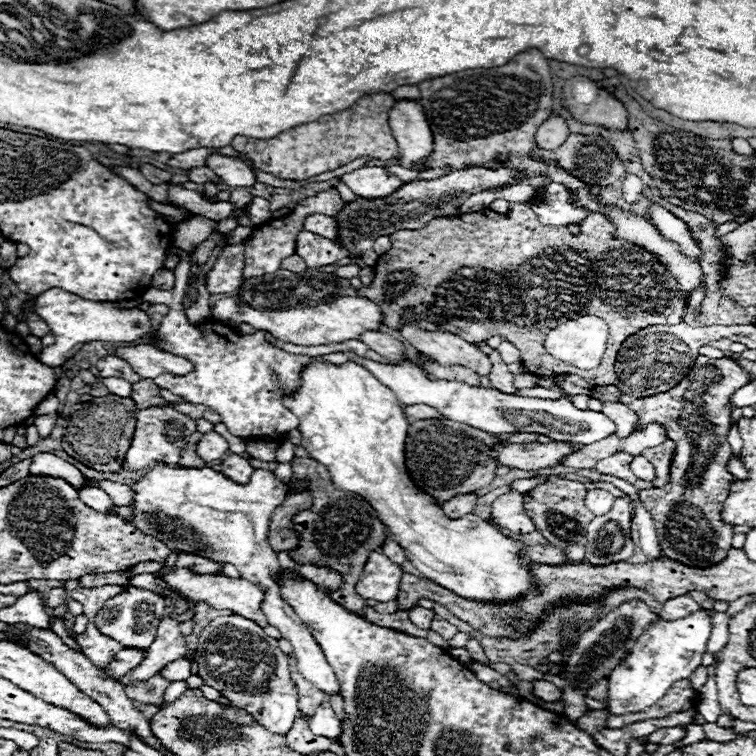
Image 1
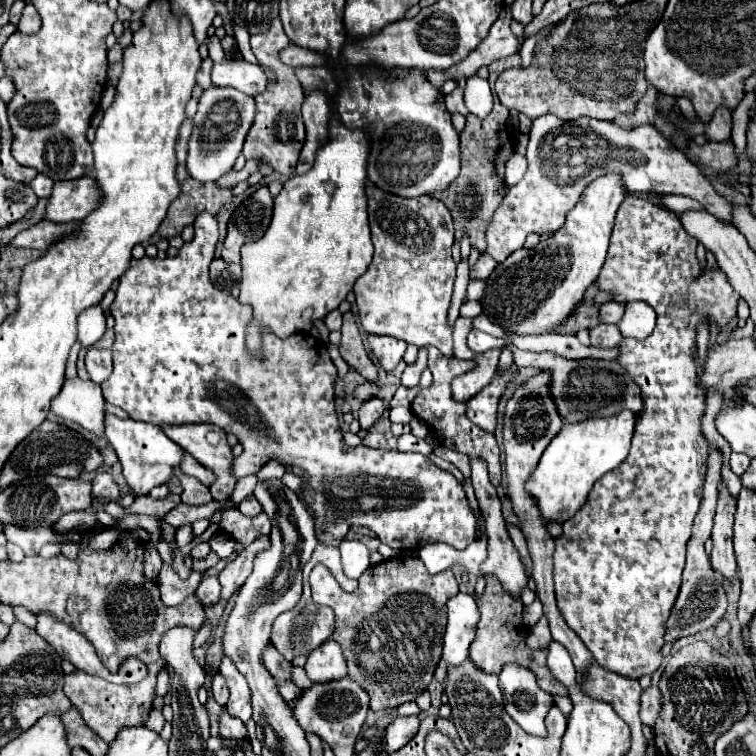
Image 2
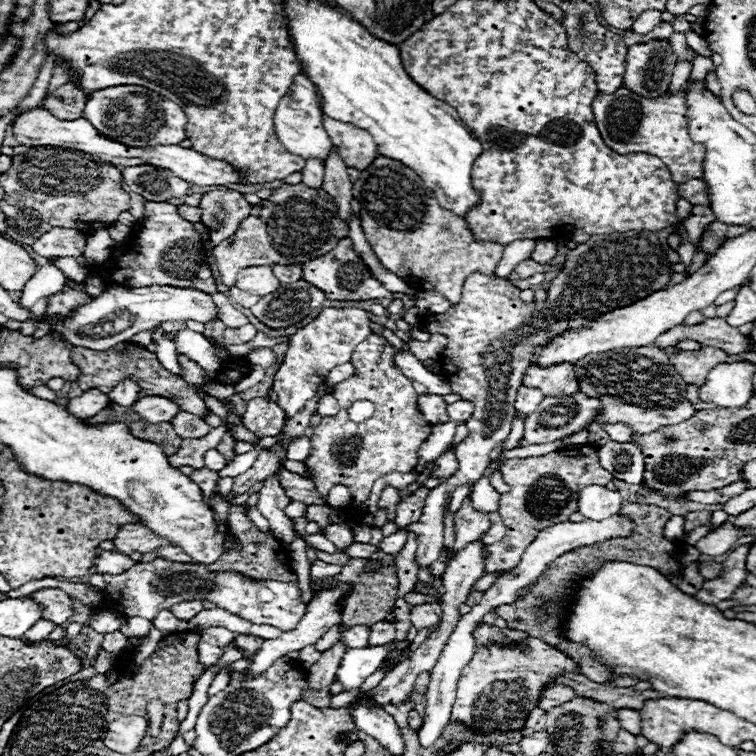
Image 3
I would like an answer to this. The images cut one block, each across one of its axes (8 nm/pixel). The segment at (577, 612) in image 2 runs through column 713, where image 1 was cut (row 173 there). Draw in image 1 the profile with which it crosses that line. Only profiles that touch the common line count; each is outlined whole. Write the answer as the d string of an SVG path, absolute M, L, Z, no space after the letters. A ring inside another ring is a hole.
M389 93L366 95L340 114L326 114L316 122L308 122L308 126L294 126L292 130L286 130L284 134L268 140L250 140L246 136L236 136L232 140L232 148L248 154L256 168L260 168L262 172L270 172L282 180L304 180L318 176L362 156L374 160L394 160L398 158L398 146L388 126L388 112L394 102L396 100Z

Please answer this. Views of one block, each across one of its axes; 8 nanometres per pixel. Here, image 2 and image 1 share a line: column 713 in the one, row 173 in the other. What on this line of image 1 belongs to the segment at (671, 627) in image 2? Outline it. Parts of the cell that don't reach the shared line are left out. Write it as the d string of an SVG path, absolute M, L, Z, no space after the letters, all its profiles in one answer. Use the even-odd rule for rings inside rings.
M570 134L564 146L554 150L554 162L562 168L568 170L574 178L582 180L584 184L590 186L612 186L620 182L626 176L626 168L614 148L600 136L586 136L586 134ZM468 168L468 170L456 170L442 178L430 180L430 182L406 182L400 190L390 194L388 198L368 200L358 198L342 208L342 212L336 216L336 222L340 226L340 238L338 244L352 250L362 252L362 260L368 266L374 266L378 256L372 250L372 244L378 236L390 236L396 230L414 230L422 228L430 220L456 212L466 198L472 194L484 192L484 190L498 190L510 184L518 184L518 170L484 170L484 168Z

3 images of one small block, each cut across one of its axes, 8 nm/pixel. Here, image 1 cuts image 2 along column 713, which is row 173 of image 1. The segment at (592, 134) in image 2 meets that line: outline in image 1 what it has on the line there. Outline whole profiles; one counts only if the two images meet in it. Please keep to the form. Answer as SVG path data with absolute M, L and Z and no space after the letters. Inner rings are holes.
M198 166L198 168L190 168L188 170L188 180L190 182L198 182L198 184L204 184L204 182L220 182L220 178L208 168L208 166Z

